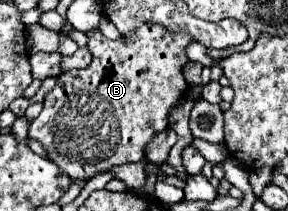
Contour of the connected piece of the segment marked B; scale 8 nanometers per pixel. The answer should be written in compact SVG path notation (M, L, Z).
M142 26L138 28L138 32L134 32L132 38L118 38L118 40L108 40L100 34L100 30L92 30L88 32L88 48L92 52L92 64L84 70L70 70L70 72L62 72L58 76L58 82L56 86L46 94L44 98L44 108L40 112L40 116L30 124L30 130L28 130L28 136L34 138L34 140L40 140L44 144L44 148L48 150L50 154L50 160L60 166L62 170L66 170L66 174L70 174L72 180L82 180L82 178L92 178L100 172L104 172L108 166L118 166L118 164L130 164L130 162L138 162L144 158L144 146L154 138L154 134L162 132L168 128L170 124L170 112L176 104L180 104L184 98L186 98L186 92L188 92L188 82L184 80L184 74L182 74L182 66L188 62L186 54L184 54L184 48L192 42L192 38L186 34L186 32L168 32L160 26Z

